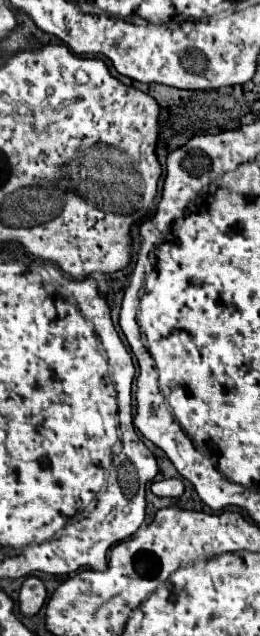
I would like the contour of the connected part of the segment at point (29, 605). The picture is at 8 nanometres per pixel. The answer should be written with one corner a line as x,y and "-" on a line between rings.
26,578
22,588
20,588
20,596
18,596
18,608
22,616
34,616
42,604
46,600
46,588
42,584
40,578

